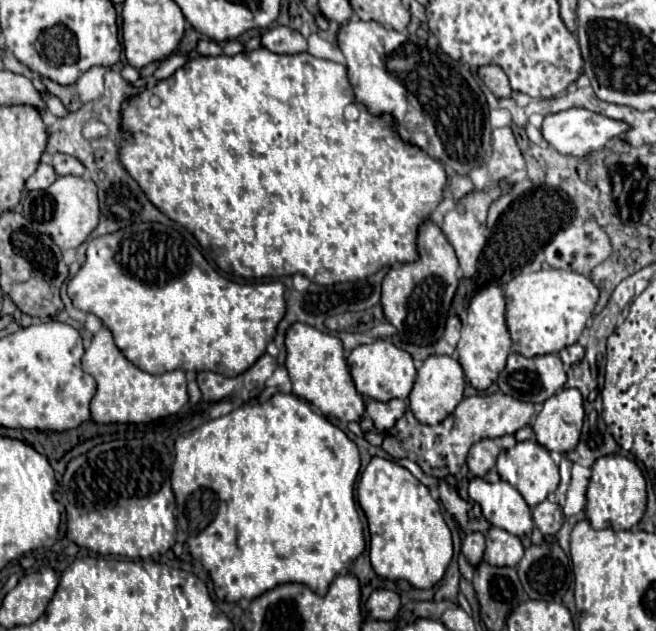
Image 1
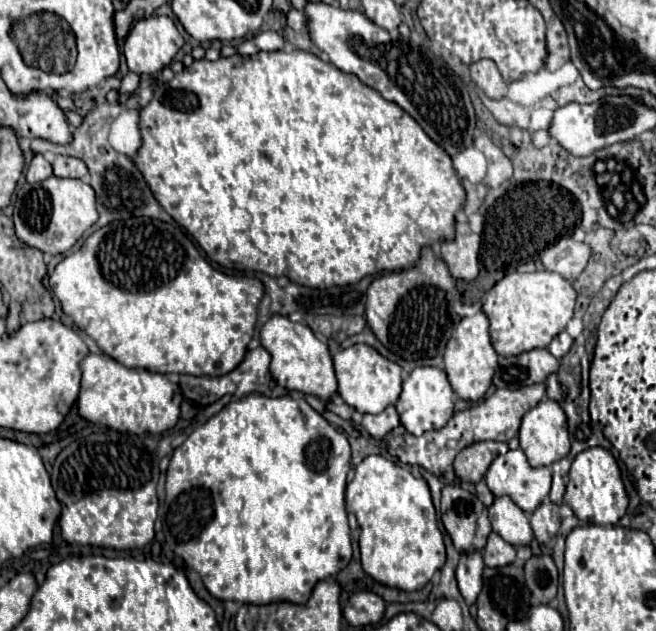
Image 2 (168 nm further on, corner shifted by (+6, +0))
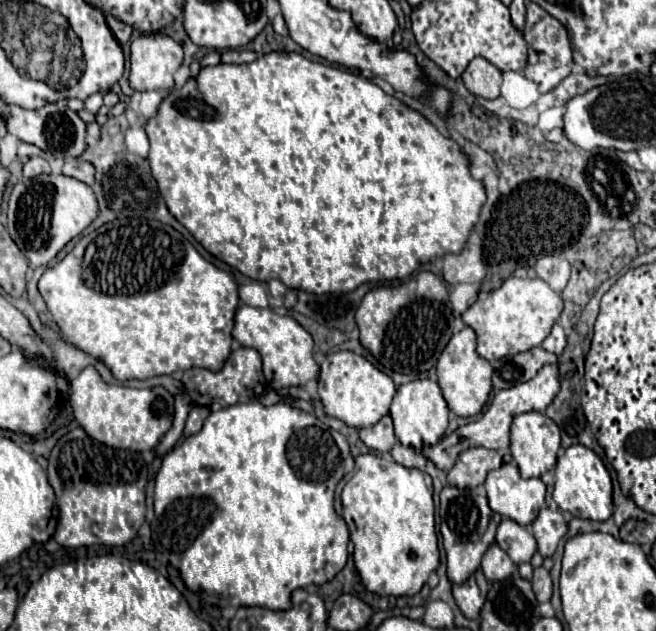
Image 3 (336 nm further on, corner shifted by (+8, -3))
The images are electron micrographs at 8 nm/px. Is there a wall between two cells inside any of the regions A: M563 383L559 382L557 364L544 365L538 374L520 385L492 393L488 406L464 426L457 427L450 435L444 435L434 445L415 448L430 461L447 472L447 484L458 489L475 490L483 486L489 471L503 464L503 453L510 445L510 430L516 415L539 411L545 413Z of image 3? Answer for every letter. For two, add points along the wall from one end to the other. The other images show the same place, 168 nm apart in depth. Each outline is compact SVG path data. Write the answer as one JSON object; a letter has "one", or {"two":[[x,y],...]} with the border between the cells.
{"A":{"two":[[502,451],[485,446],[466,448],[455,459],[448,472]]}}

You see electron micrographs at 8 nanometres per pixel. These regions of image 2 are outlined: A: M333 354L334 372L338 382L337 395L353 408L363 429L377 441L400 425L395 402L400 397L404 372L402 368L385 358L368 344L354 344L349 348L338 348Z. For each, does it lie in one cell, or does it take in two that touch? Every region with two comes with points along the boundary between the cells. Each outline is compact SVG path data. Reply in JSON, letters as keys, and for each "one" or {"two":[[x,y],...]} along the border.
{"A":{"two":[[394,405],[388,405],[378,413],[364,413],[359,417]]}}

